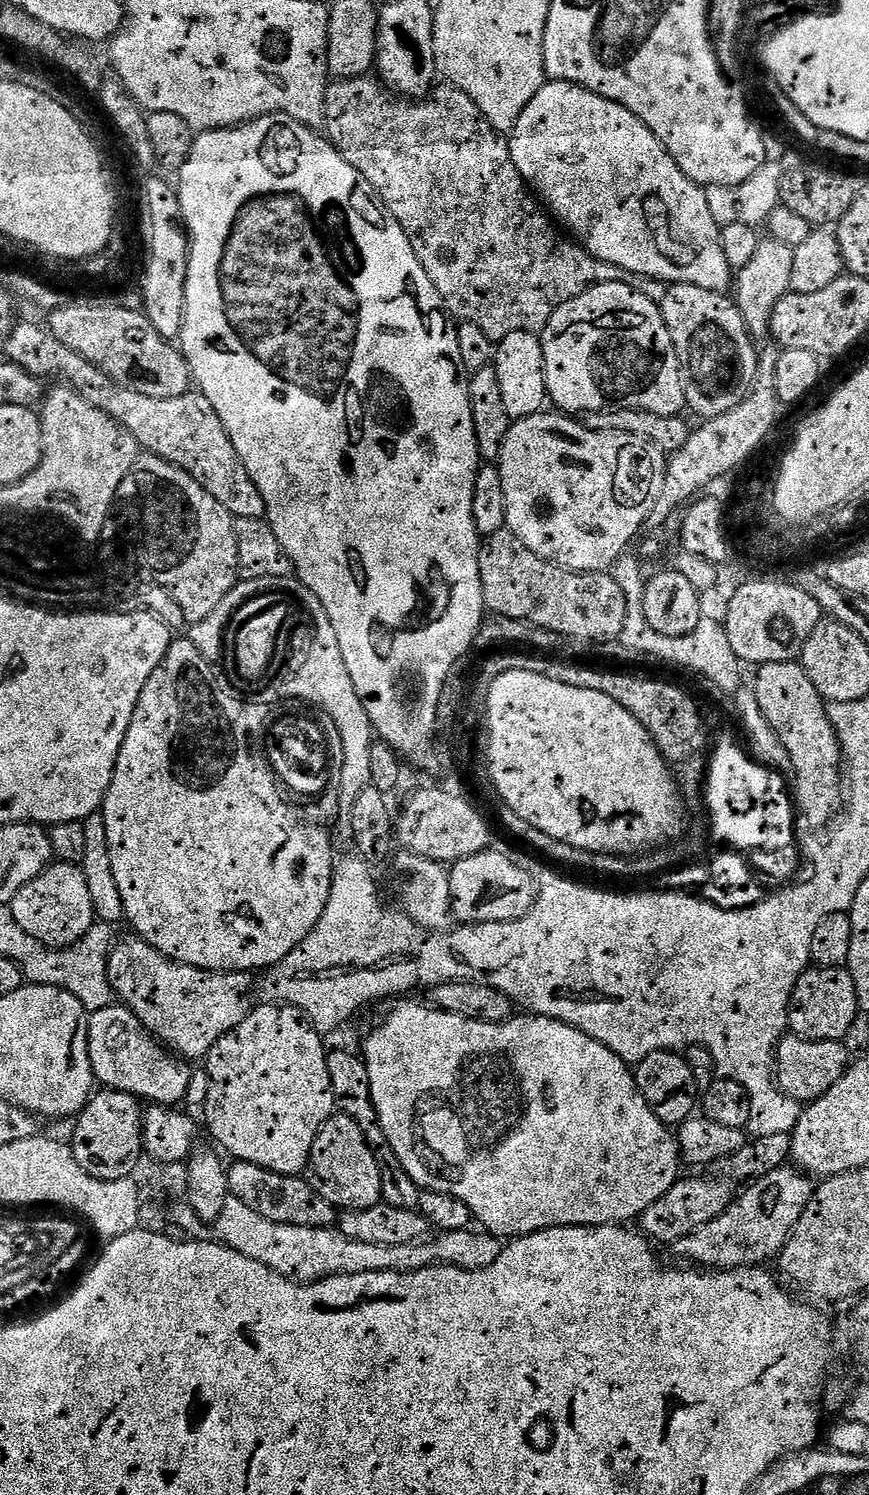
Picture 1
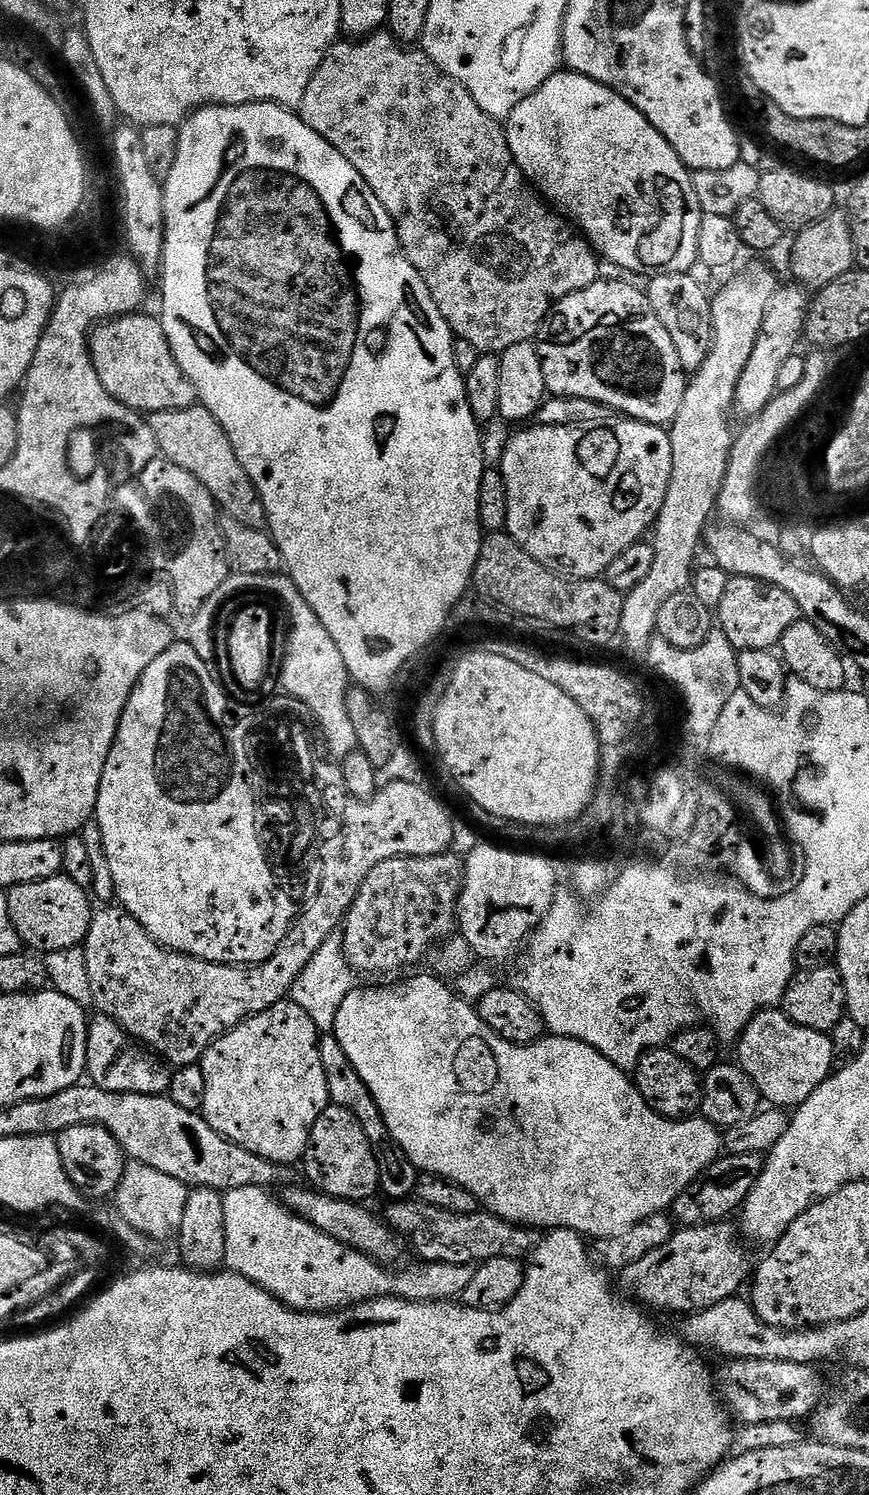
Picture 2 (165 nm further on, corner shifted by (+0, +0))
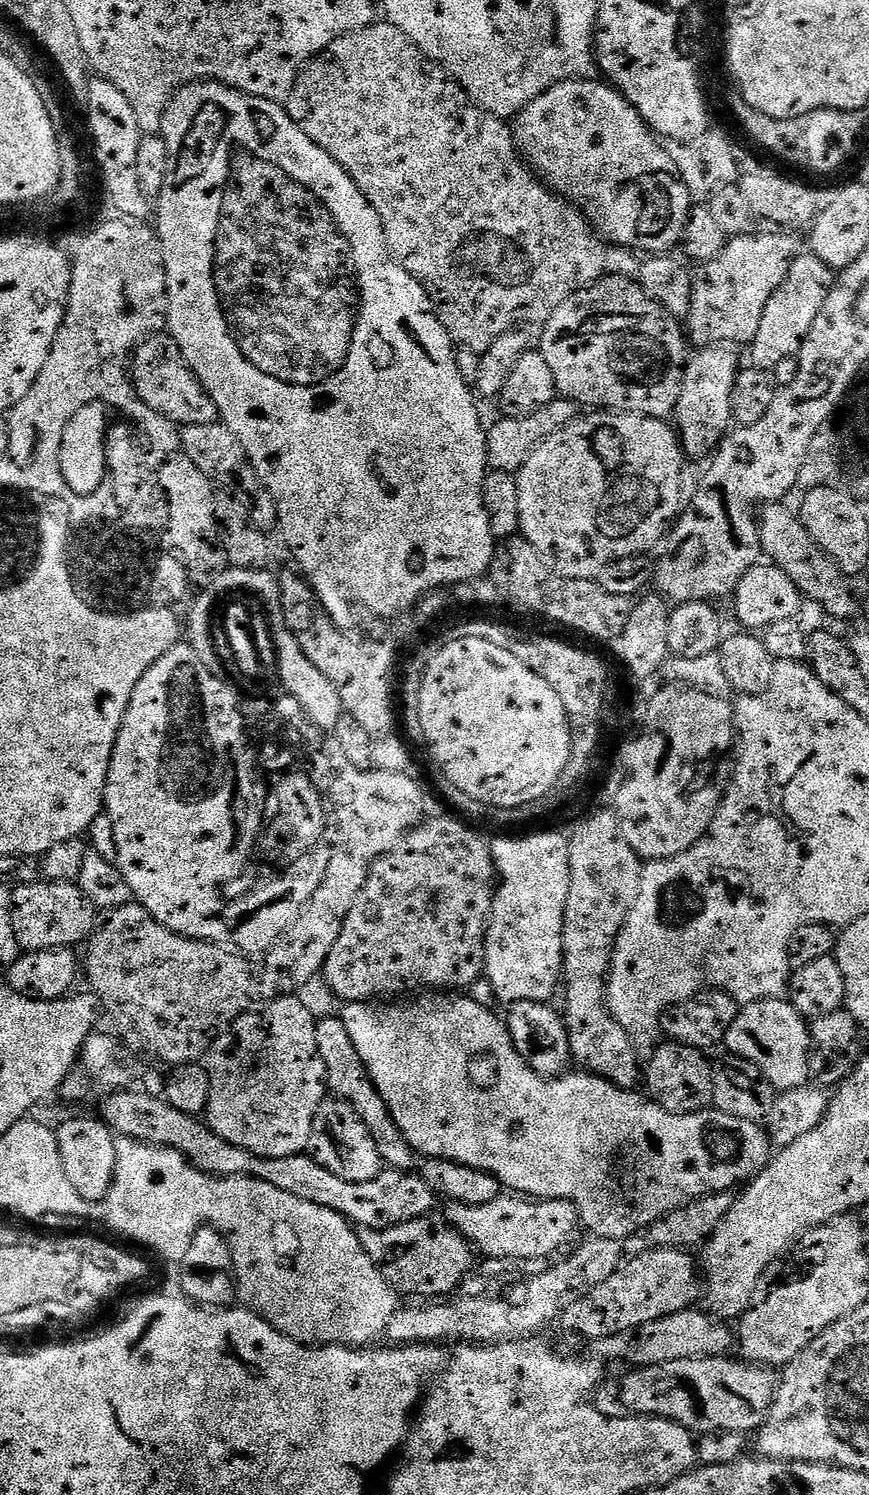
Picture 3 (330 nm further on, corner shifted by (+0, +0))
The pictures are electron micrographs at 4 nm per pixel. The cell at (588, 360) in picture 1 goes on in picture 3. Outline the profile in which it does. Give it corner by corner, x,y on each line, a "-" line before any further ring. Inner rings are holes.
605,275
581,292
575,292
562,302
562,306
558,306
558,310
554,310
547,324
543,325
541,332
544,333
540,336
538,350
554,373
556,390
561,397
588,410
611,410
617,414
653,418
671,417
682,394
684,367
690,359
685,329
664,305
650,299
635,279
623,280
612,275

